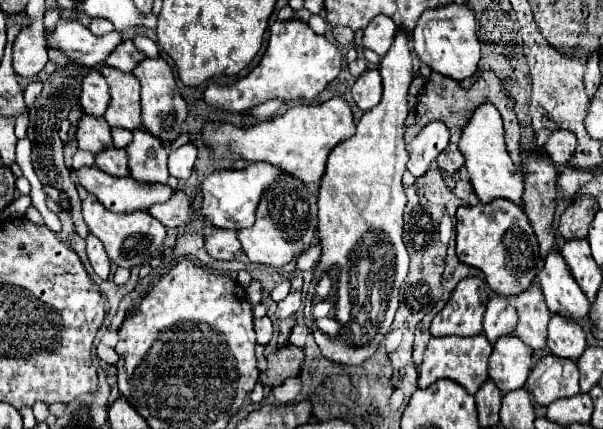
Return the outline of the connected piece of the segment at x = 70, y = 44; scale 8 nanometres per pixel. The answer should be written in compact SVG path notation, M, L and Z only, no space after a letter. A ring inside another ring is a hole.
M59 19L53 31L43 31L43 37L47 49L57 49L83 67L97 67L123 41L119 31L95 37L83 23L71 19Z

